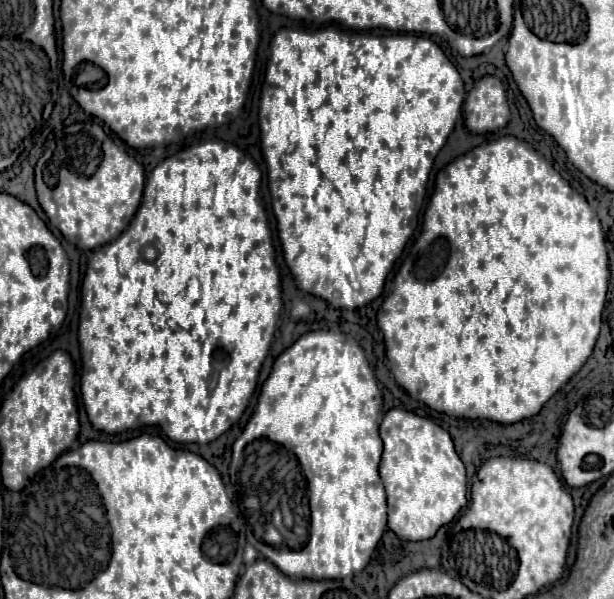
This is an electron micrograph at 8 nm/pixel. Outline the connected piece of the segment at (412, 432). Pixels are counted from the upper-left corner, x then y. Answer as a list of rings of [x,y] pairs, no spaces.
[[[391,408],[381,422],[381,440],[385,444],[385,450],[379,472],[387,492],[387,508],[389,508],[387,526],[403,540],[427,540],[435,536],[435,532],[443,524],[449,524],[467,504],[465,466],[453,448],[449,432],[443,430],[439,424],[435,424],[431,418],[421,418],[403,408]]]

